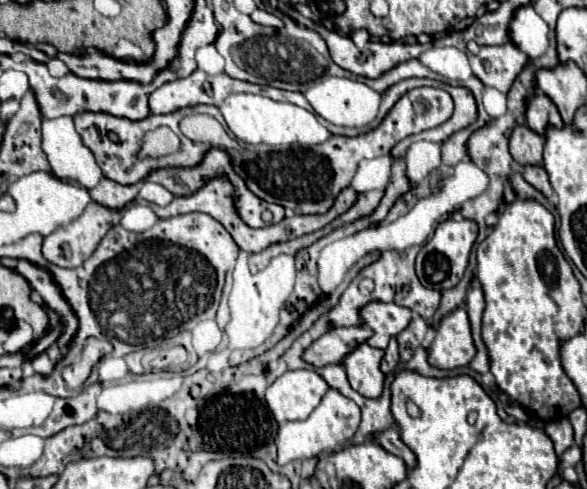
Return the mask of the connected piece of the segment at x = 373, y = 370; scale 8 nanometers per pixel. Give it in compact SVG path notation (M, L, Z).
M360 343L352 353L342 359L348 381L354 391L364 397L376 397L382 393L384 373L380 371L380 361L384 357L382 349Z

